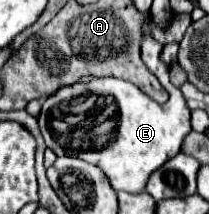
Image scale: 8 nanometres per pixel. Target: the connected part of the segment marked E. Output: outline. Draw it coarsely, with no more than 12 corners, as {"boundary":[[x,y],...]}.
{"boundary":[[143,25],[159,105],[123,79],[49,95],[39,131],[57,157],[143,193],[181,151],[191,111]]}

